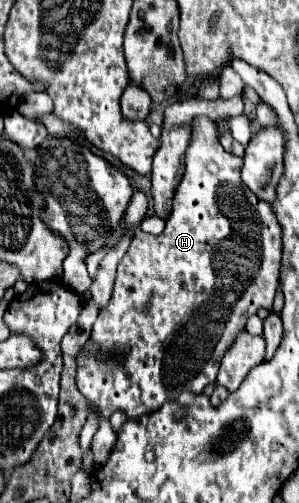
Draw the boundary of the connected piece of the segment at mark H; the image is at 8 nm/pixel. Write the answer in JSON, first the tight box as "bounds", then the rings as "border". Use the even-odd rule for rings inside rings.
{"bounds":[77,118,281,418],"border":[[[195,118],[193,120],[193,134],[191,134],[191,142],[187,148],[187,158],[185,158],[185,172],[183,178],[173,194],[173,212],[165,222],[165,230],[161,232],[161,236],[149,236],[141,230],[135,230],[135,236],[131,240],[131,246],[127,250],[127,254],[123,256],[123,260],[119,262],[117,268],[117,280],[115,280],[115,288],[113,288],[113,296],[109,300],[109,304],[99,312],[99,318],[93,326],[91,332],[91,340],[95,340],[97,344],[105,346],[105,348],[123,348],[127,352],[125,364],[117,364],[117,362],[101,362],[93,356],[85,356],[79,354],[77,364],[77,386],[81,390],[81,394],[95,404],[101,412],[115,412],[115,410],[123,410],[129,418],[133,416],[143,416],[145,412],[155,412],[157,408],[161,408],[161,404],[165,400],[173,400],[173,396],[177,396],[177,392],[183,390],[191,390],[195,394],[201,394],[201,390],[207,384],[215,384],[217,372],[219,372],[219,364],[223,354],[229,350],[229,346],[233,344],[235,336],[239,332],[245,330],[245,322],[249,316],[257,314],[259,308],[267,308],[271,310],[275,292],[277,292],[277,280],[279,280],[279,262],[281,262],[281,228],[273,216],[271,204],[265,200],[259,200],[253,192],[249,192],[249,188],[245,188],[245,184],[241,182],[241,166],[243,166],[243,158],[237,158],[229,152],[225,152],[217,140],[217,126],[209,120],[209,118]]]}

